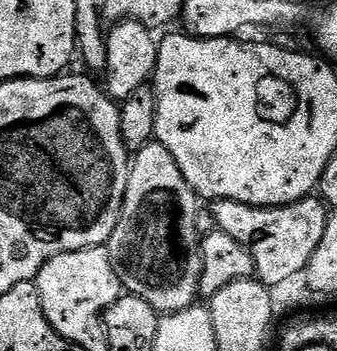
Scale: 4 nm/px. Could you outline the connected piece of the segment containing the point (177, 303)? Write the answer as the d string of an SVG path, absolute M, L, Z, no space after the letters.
M152 139L133 153L121 219L109 242L111 262L124 290L132 297L145 299L145 303L149 303L161 315L190 309L199 297L203 251L201 237L196 230L196 216L200 206L200 198L195 196L189 183L185 183L181 167L177 167L177 159L173 159L169 151L165 151L160 141Z

